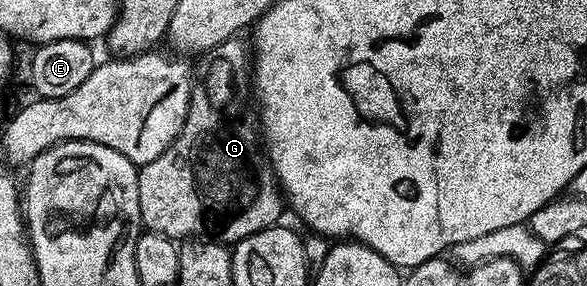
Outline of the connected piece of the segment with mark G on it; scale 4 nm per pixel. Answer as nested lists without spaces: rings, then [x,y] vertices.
[[[237,37],[222,41],[222,45],[218,45],[214,49],[210,49],[203,56],[204,59],[200,63],[200,67],[204,72],[199,72],[198,86],[192,92],[192,104],[186,115],[186,121],[182,125],[182,129],[178,133],[176,140],[166,149],[166,153],[162,153],[162,157],[154,157],[154,161],[143,164],[139,168],[140,176],[138,177],[138,201],[140,202],[140,221],[147,230],[154,233],[162,233],[166,237],[177,241],[187,240],[189,237],[196,237],[200,230],[205,227],[209,231],[209,236],[218,237],[219,242],[225,245],[235,245],[241,239],[250,237],[254,233],[264,231],[267,227],[273,226],[277,222],[276,219],[280,215],[280,210],[286,207],[286,199],[282,194],[282,188],[278,182],[277,172],[274,170],[273,164],[270,162],[269,156],[262,150],[262,135],[258,130],[257,120],[254,118],[254,107],[248,104],[248,95],[250,99],[250,51],[244,48],[243,38]]]

